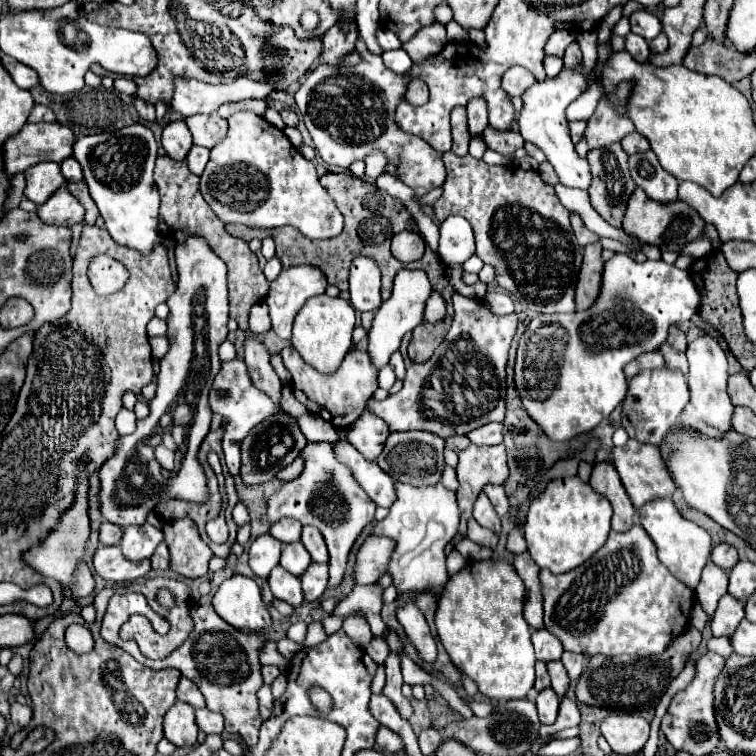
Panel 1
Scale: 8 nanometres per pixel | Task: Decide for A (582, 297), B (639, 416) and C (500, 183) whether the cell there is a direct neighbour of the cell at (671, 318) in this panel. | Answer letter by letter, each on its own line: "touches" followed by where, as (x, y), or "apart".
A: touches (598, 293)
B: touches (626, 393)
C: touches (554, 312)

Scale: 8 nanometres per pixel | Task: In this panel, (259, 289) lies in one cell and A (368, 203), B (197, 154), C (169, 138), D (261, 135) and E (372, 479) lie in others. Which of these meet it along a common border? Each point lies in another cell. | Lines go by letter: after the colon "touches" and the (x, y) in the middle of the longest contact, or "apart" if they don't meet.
A: touches (234, 236)
B: touches (190, 170)
C: touches (173, 158)
D: touches (208, 203)
E: apart

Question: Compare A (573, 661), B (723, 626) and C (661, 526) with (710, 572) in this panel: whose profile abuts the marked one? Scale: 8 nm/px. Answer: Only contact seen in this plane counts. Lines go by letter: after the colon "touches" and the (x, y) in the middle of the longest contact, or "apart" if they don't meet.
A: apart
B: touches (717, 605)
C: touches (700, 575)

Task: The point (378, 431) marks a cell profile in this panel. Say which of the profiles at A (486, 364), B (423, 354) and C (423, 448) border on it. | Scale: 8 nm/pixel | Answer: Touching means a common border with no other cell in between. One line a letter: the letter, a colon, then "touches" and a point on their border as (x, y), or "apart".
A: touches (379, 417)
B: apart
C: touches (383, 447)

